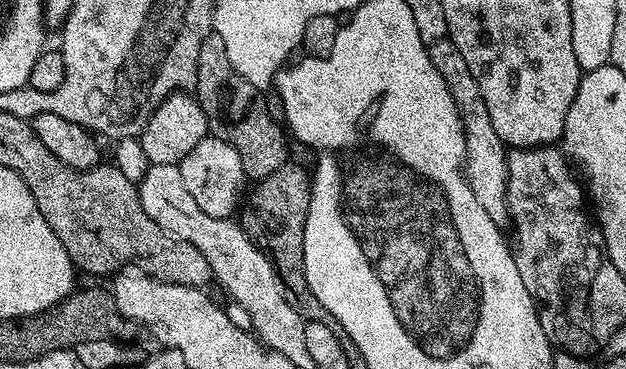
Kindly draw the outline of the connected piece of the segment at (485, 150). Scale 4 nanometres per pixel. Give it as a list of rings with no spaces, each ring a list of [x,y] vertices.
[[[447,37],[428,46],[431,65],[439,69],[439,77],[447,81],[447,89],[451,93],[451,101],[455,101],[455,109],[459,113],[459,121],[463,125],[465,149],[463,152],[463,170],[469,182],[471,193],[475,193],[475,201],[487,209],[487,217],[499,225],[509,223],[507,209],[507,185],[505,174],[507,148],[499,133],[495,133],[495,125],[491,125],[491,113],[487,113],[487,101],[483,101],[483,93],[479,93],[479,85],[475,77],[471,77],[471,69],[467,69],[467,61],[463,61],[463,53],[455,49],[455,45]]]

